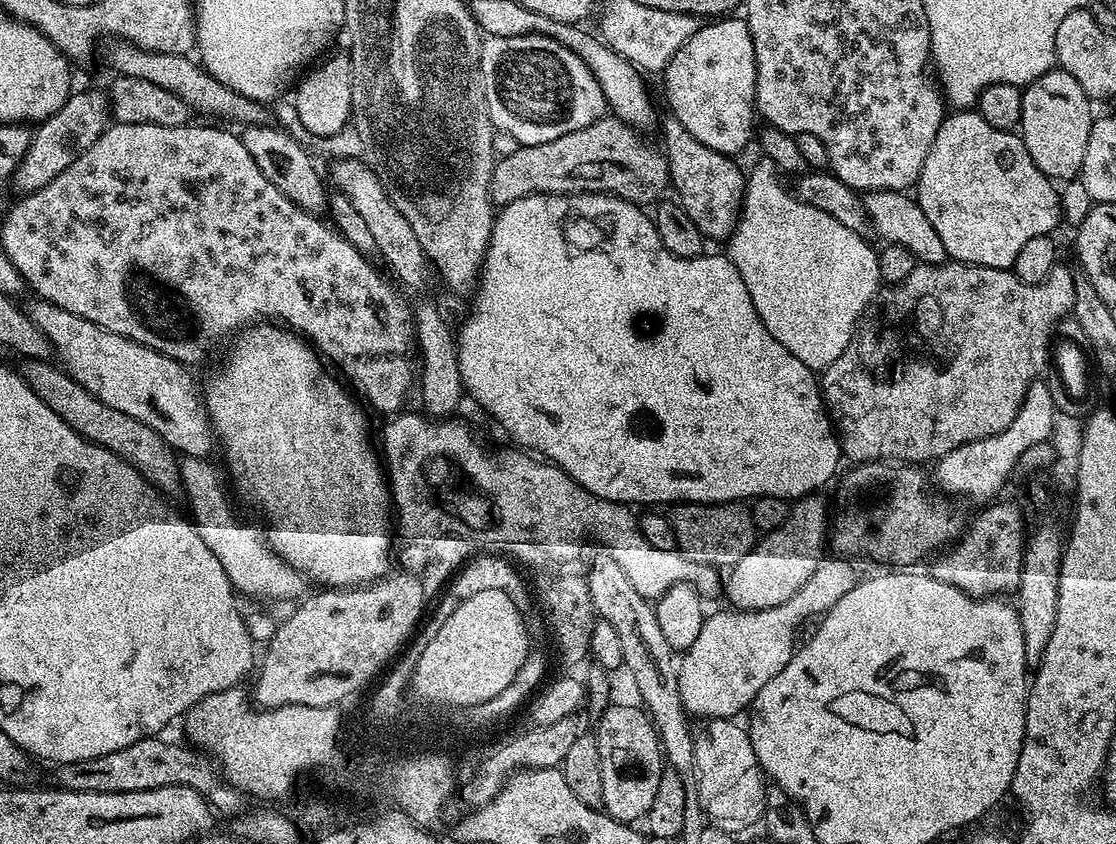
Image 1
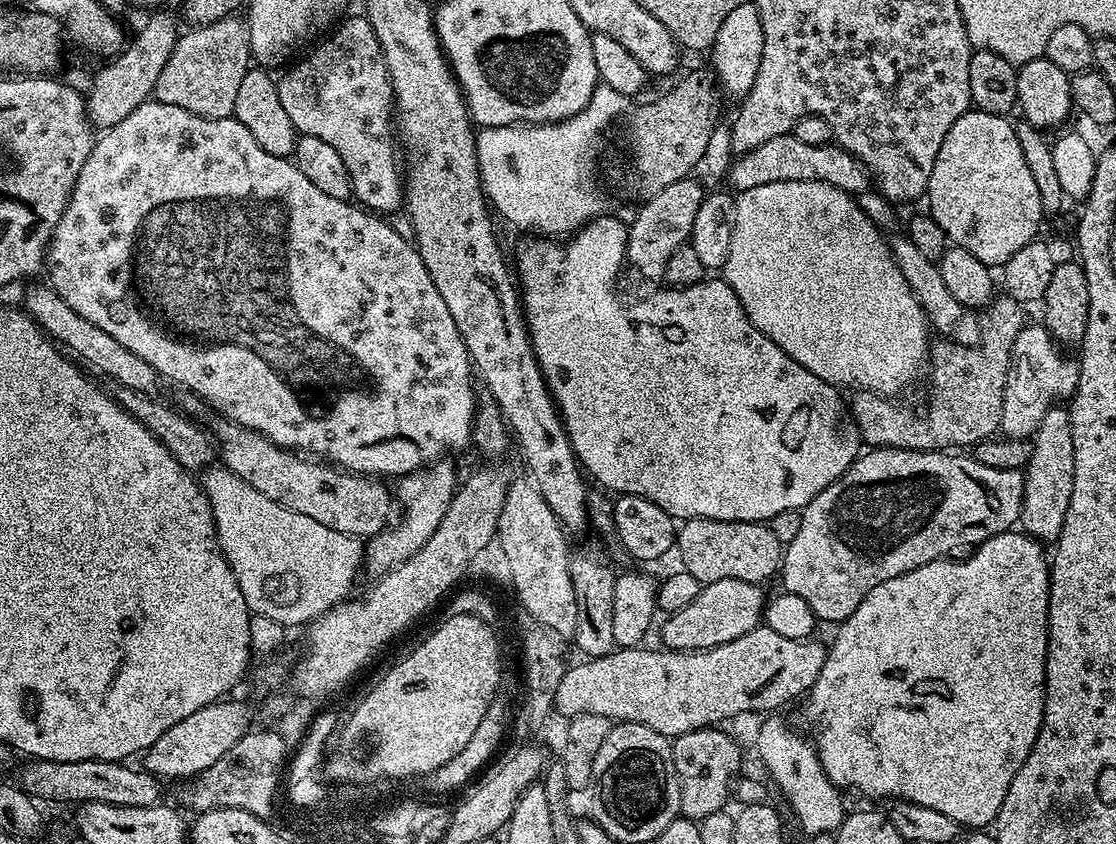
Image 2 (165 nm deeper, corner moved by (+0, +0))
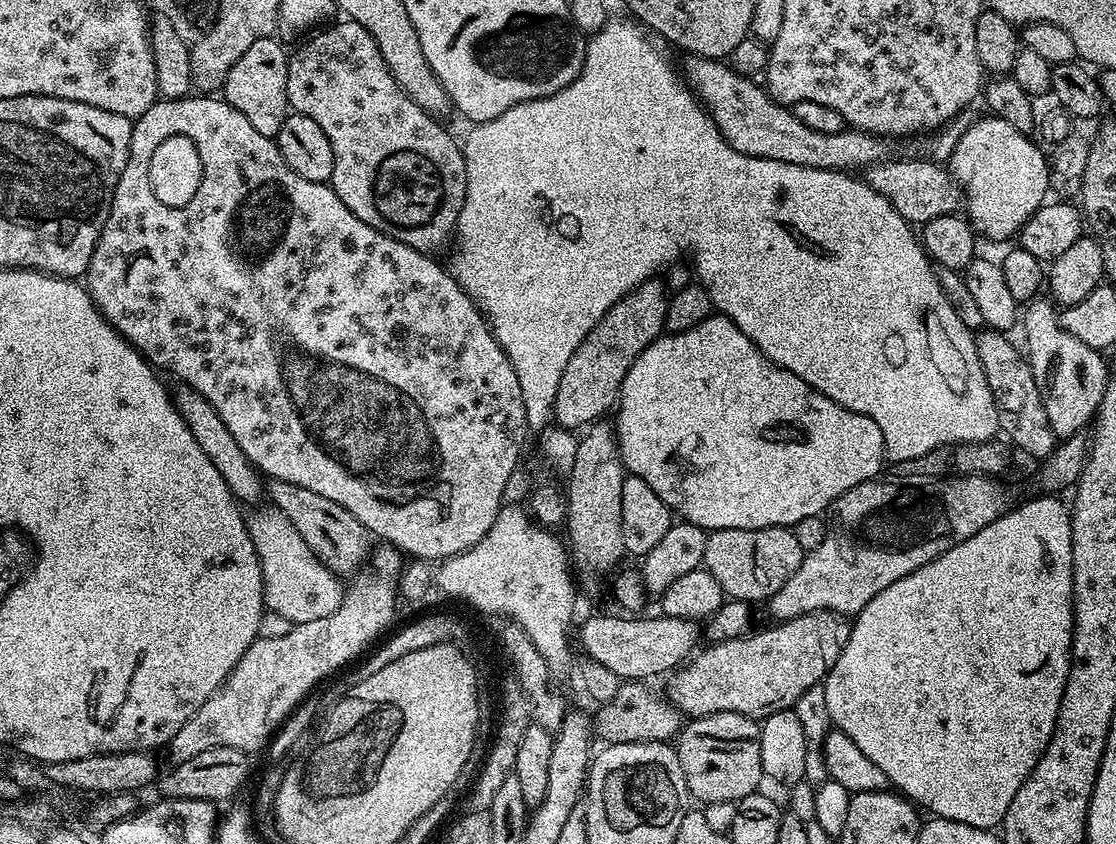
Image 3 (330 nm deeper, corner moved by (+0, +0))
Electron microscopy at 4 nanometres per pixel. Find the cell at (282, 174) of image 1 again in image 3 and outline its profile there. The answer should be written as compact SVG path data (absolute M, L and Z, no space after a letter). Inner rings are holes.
M275 35L258 38L258 42L254 42L250 50L246 50L246 54L242 54L238 62L234 62L230 74L226 74L226 82L222 89L223 99L227 100L230 106L234 106L238 114L244 115L250 121L250 126L258 130L258 134L266 134L273 138L290 114L286 94L289 53L284 52L283 46L276 39Z

